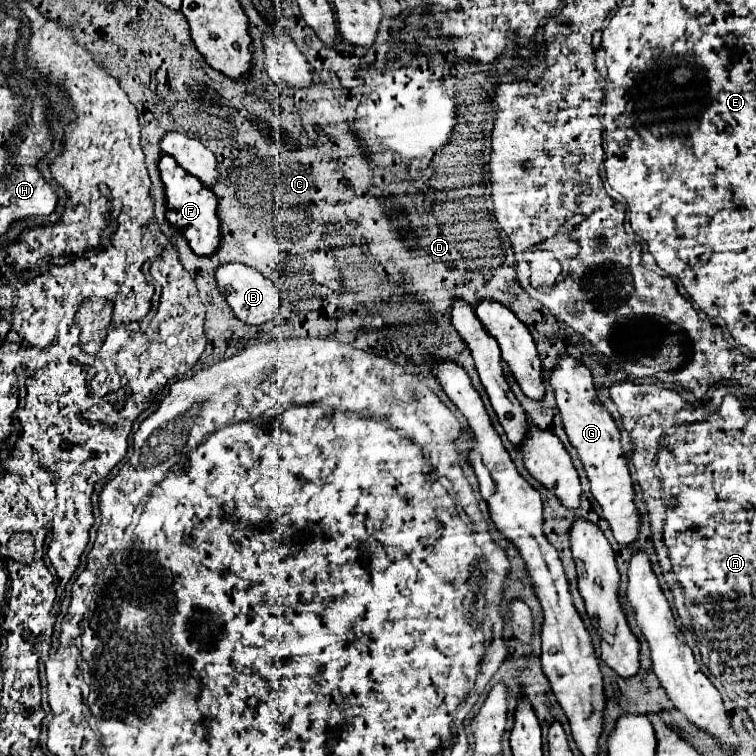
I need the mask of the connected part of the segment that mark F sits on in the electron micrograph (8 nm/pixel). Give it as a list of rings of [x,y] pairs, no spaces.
[[[161,155],[159,157],[159,175],[165,187],[165,203],[167,203],[167,213],[165,219],[167,223],[179,231],[195,251],[195,255],[211,255],[215,253],[219,245],[219,219],[217,219],[217,197],[213,195],[211,189],[207,189],[197,177],[189,175],[185,169],[181,169],[171,155]]]

